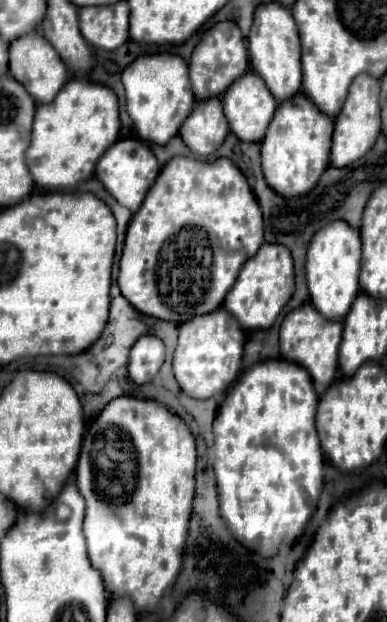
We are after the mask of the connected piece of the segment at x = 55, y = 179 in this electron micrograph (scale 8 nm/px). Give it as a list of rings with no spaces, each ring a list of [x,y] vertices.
[[[87,79],[69,81],[51,103],[39,105],[35,113],[31,147],[27,151],[29,171],[43,189],[67,189],[87,179],[101,153],[119,137],[117,95],[101,83]]]

